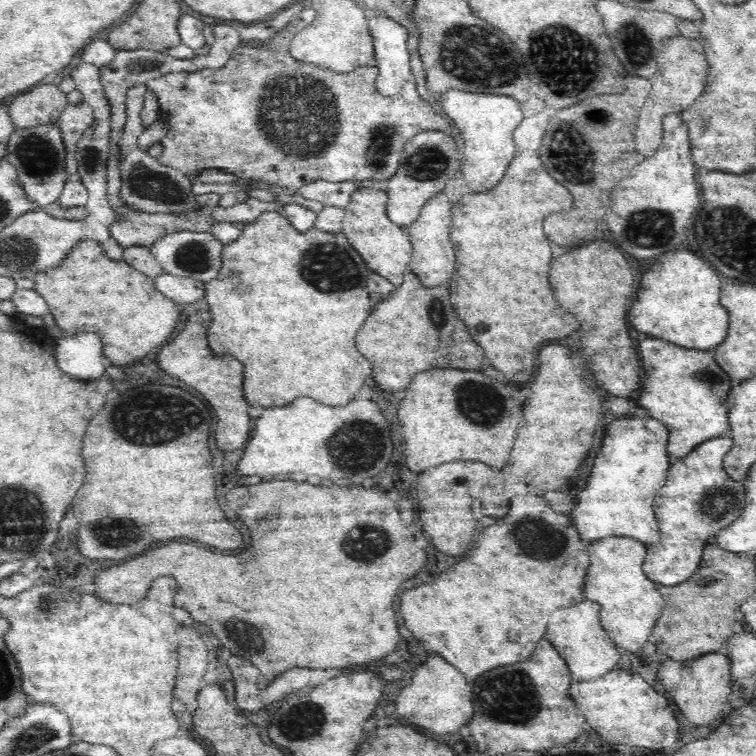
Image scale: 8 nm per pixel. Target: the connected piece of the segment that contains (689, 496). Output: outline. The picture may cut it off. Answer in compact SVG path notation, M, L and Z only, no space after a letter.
M730 435L710 439L699 444L677 464L671 465L666 486L658 490L656 502L654 502L654 512L658 516L658 524L660 524L660 532L662 532L660 542L648 546L643 565L646 577L658 585L676 586L676 584L688 580L698 570L706 545L709 543L708 540L714 538L718 534L718 530L730 526L742 514L746 504L745 486L730 477L723 465L725 456L732 446L733 440Z

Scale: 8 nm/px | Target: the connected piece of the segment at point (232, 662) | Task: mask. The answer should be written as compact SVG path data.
M228 654L228 658L225 659L228 660L228 666L234 674L235 698L238 706L250 712L262 708L262 701L259 699L261 674L258 668L240 656Z

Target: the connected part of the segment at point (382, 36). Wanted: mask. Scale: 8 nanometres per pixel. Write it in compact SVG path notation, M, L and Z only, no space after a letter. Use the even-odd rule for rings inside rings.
M374 15L368 18L370 34L375 48L376 64L380 71L376 86L380 95L394 97L401 93L406 83L413 82L411 54L408 48L409 30L392 17Z

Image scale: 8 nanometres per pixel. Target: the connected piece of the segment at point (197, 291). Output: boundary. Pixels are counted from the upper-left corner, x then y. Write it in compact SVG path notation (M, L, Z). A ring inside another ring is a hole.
M168 273L155 278L155 287L164 296L176 302L184 302L184 304L195 303L205 297L204 281L182 278Z

